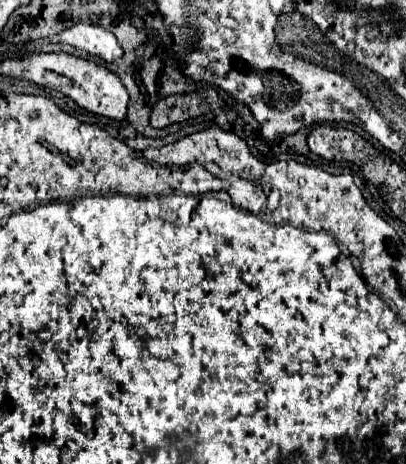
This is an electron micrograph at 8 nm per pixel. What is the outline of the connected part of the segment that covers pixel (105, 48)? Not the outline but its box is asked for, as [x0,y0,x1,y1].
[54,24,122,62]

